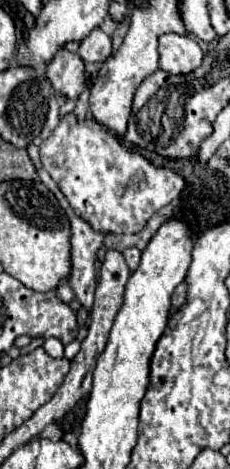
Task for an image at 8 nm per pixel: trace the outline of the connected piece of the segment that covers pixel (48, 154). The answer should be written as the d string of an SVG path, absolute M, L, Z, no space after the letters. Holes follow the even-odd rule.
M69 113L61 119L59 127L39 145L41 163L43 169L53 177L53 181L59 185L63 195L67 197L73 211L91 223L93 231L99 231L101 235L107 233L139 233L145 223L151 219L155 211L169 205L185 187L185 181L179 173L167 167L157 167L149 159L145 159L141 153L131 151L125 143L121 143L121 137L113 135L109 129L103 129L95 119L79 121L75 113ZM123 187L125 195L117 197L117 189Z

